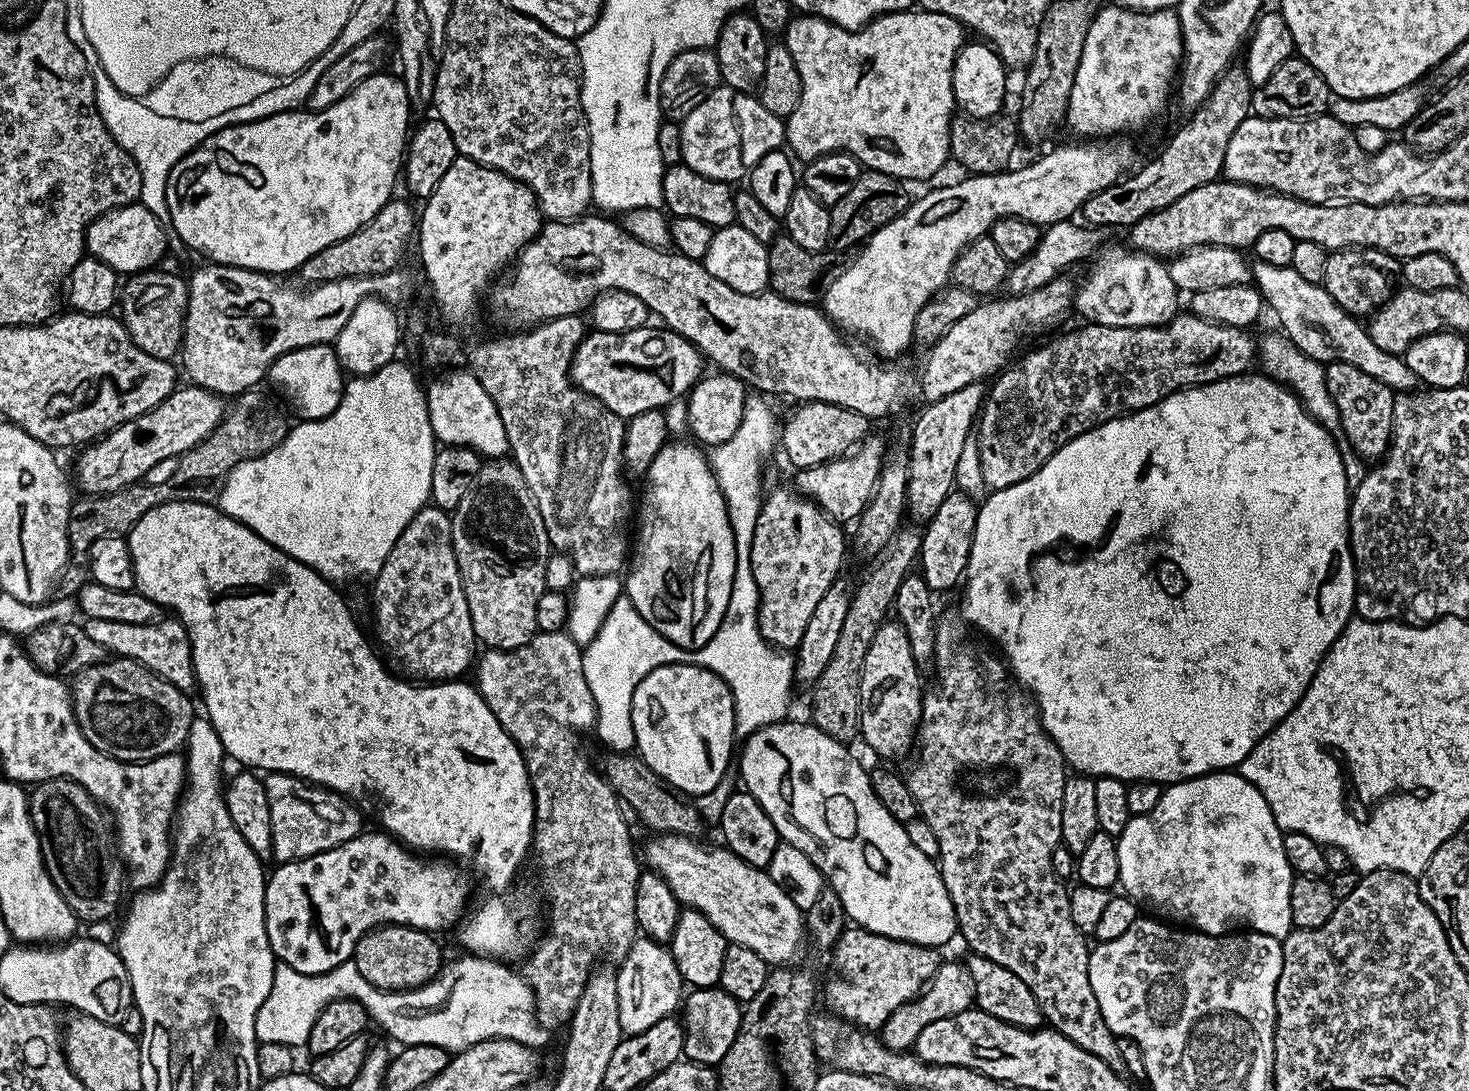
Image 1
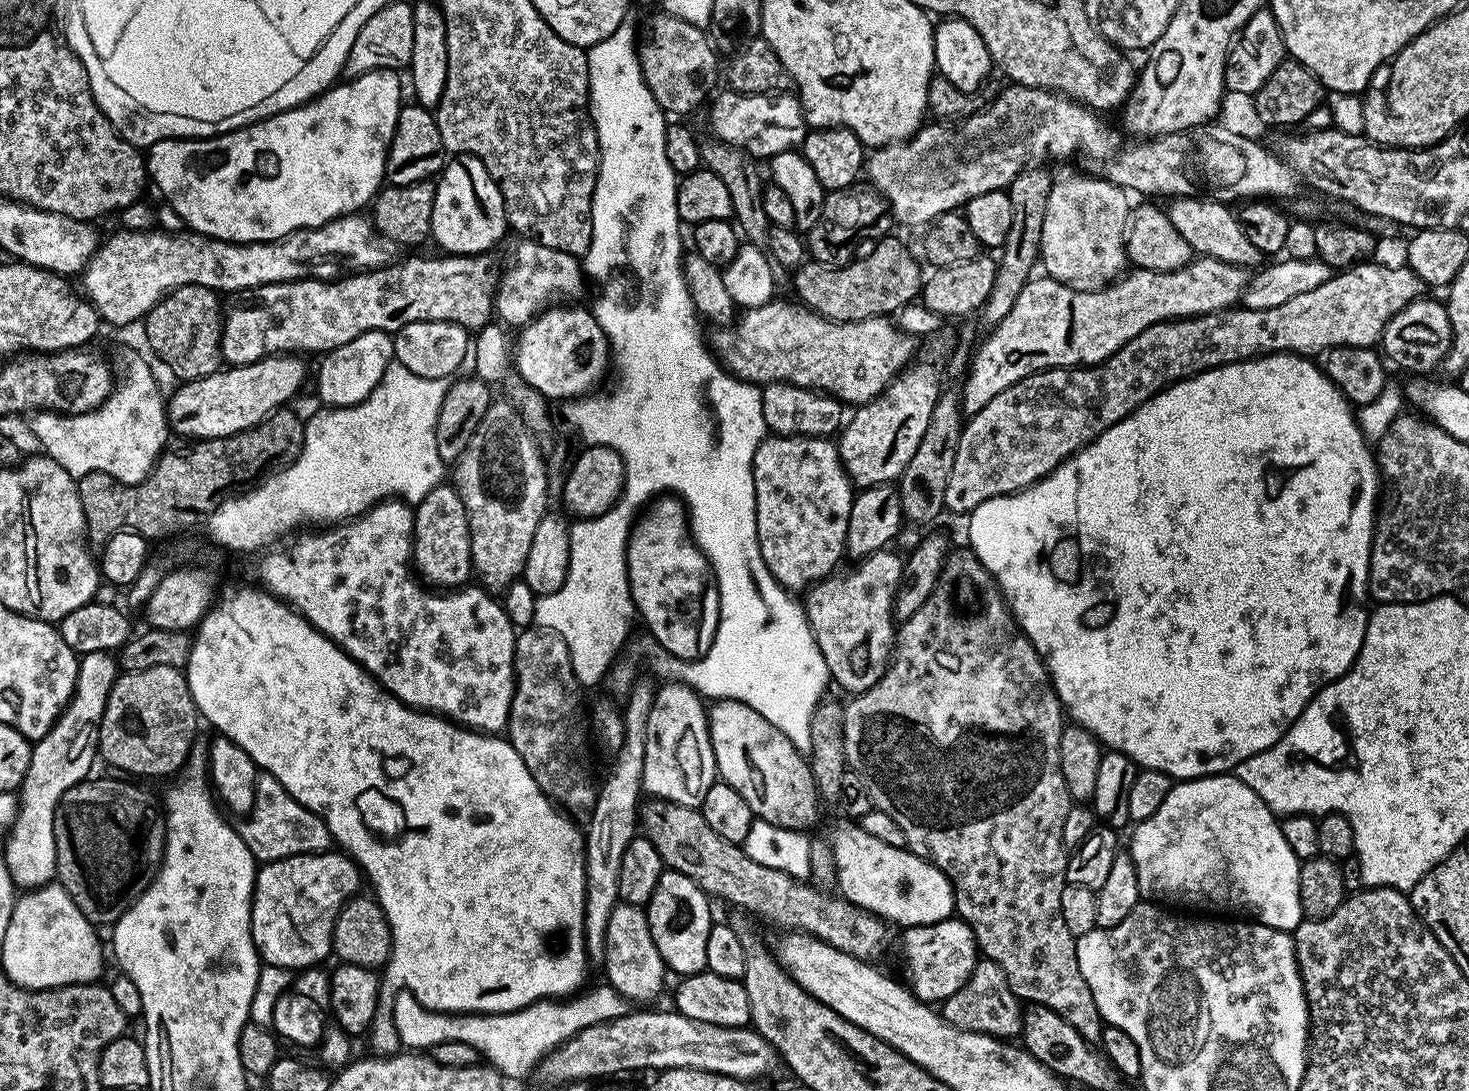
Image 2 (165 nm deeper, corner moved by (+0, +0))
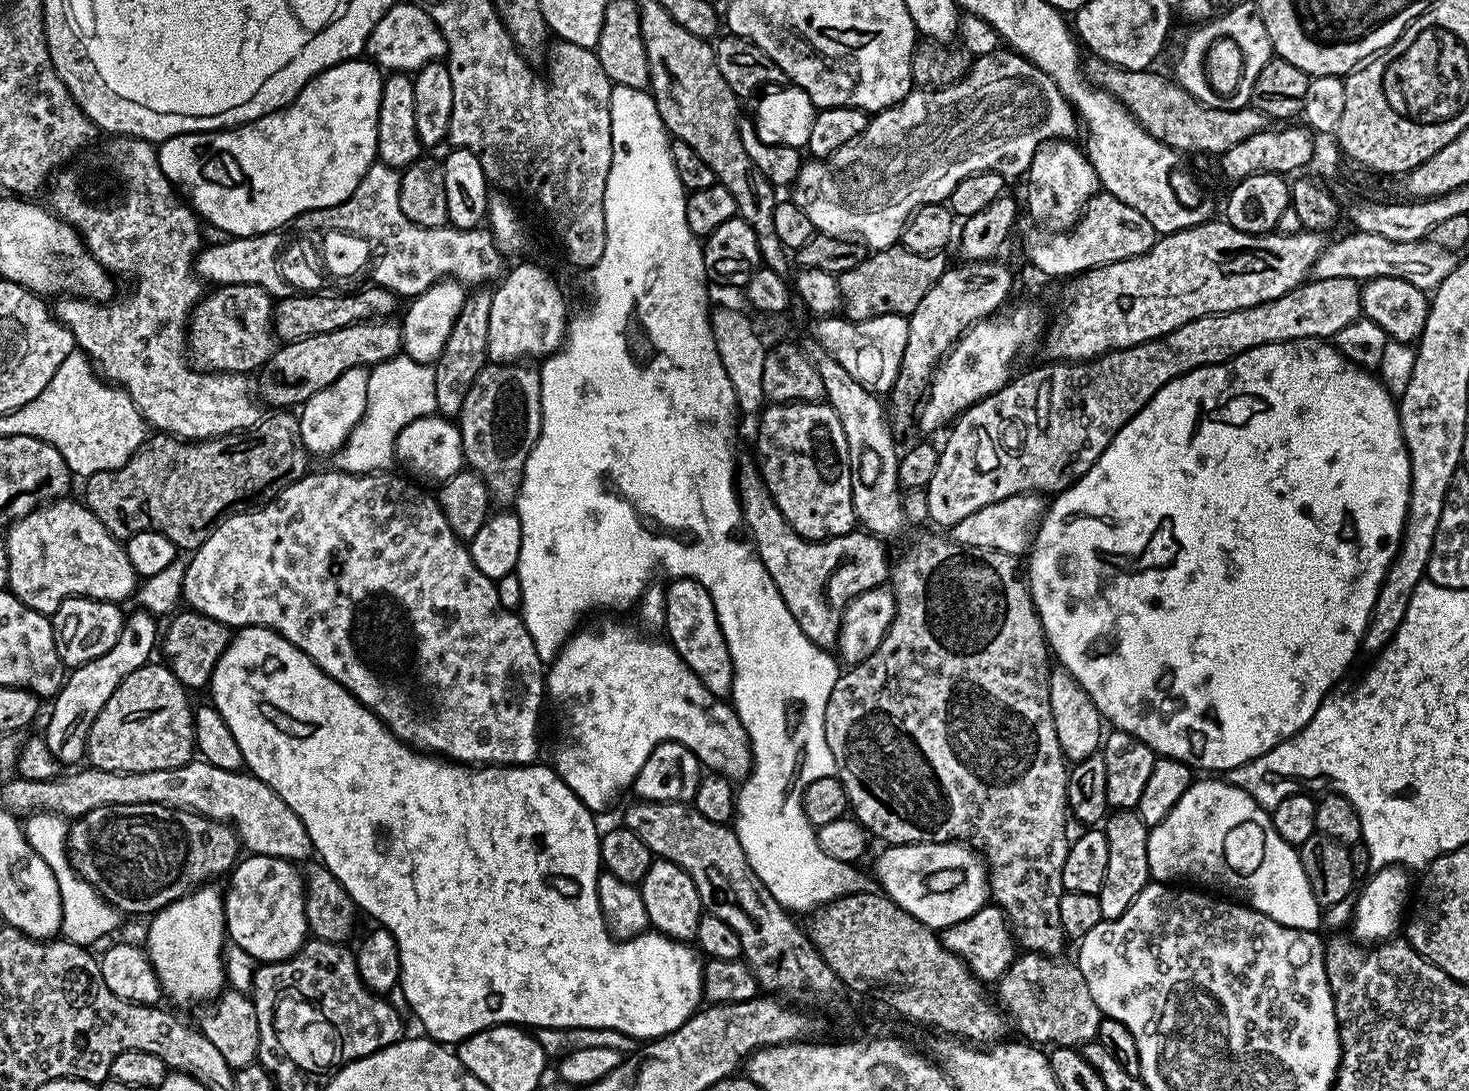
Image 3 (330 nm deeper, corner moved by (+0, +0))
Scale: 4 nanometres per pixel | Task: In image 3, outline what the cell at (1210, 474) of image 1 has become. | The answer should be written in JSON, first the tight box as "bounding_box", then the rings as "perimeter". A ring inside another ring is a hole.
{"bounding_box":[1026,338,1410,774],"perimeter":[[[1324,338],[1311,340],[1283,340],[1277,344],[1258,346],[1254,350],[1246,350],[1238,354],[1225,364],[1207,364],[1204,368],[1196,368],[1193,372],[1187,372],[1176,380],[1171,380],[1144,409],[1106,446],[1106,450],[1090,466],[1090,470],[1081,480],[1076,481],[1070,488],[1055,493],[1056,500],[1047,505],[1044,517],[1040,520],[1040,526],[1032,542],[1032,547],[1027,553],[1028,568],[1026,564],[1026,579],[1028,589],[1032,591],[1032,601],[1036,607],[1036,613],[1044,627],[1044,638],[1053,657],[1058,659],[1059,667],[1064,668],[1074,679],[1094,698],[1094,706],[1098,706],[1100,715],[1115,731],[1134,734],[1146,746],[1153,748],[1157,757],[1169,756],[1175,760],[1181,760],[1183,764],[1193,769],[1205,768],[1208,774],[1227,774],[1231,768],[1237,768],[1243,764],[1249,764],[1254,758],[1266,754],[1274,746],[1278,746],[1284,740],[1289,740],[1295,732],[1302,730],[1314,718],[1318,706],[1324,701],[1324,697],[1333,691],[1332,688],[1340,680],[1340,675],[1352,664],[1356,651],[1361,651],[1364,642],[1366,622],[1372,613],[1372,607],[1376,601],[1376,595],[1384,585],[1384,576],[1396,552],[1400,548],[1400,539],[1404,533],[1404,519],[1408,513],[1408,499],[1410,498],[1410,458],[1402,438],[1402,426],[1400,425],[1400,410],[1397,401],[1391,392],[1384,386],[1384,381],[1379,375],[1373,374],[1369,369],[1359,368],[1354,362],[1350,362],[1337,350],[1335,343]]]}

